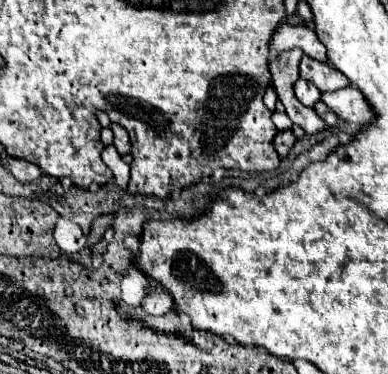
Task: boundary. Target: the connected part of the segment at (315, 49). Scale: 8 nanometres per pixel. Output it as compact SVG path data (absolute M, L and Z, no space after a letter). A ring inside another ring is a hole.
M284 20L276 28L276 32L272 36L272 42L270 42L270 60L274 60L274 56L278 56L280 52L286 52L286 50L292 50L292 48L300 48L310 58L326 62L326 48L318 40L318 36L314 34L314 30L304 28L304 26L292 26L292 24L288 24Z

